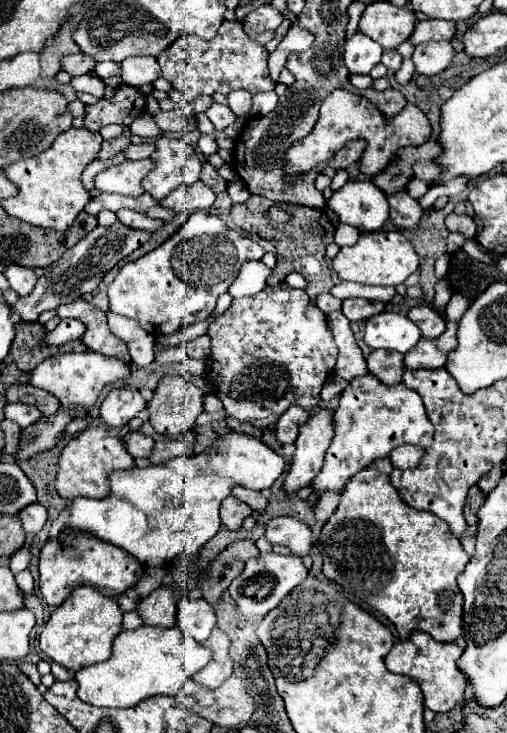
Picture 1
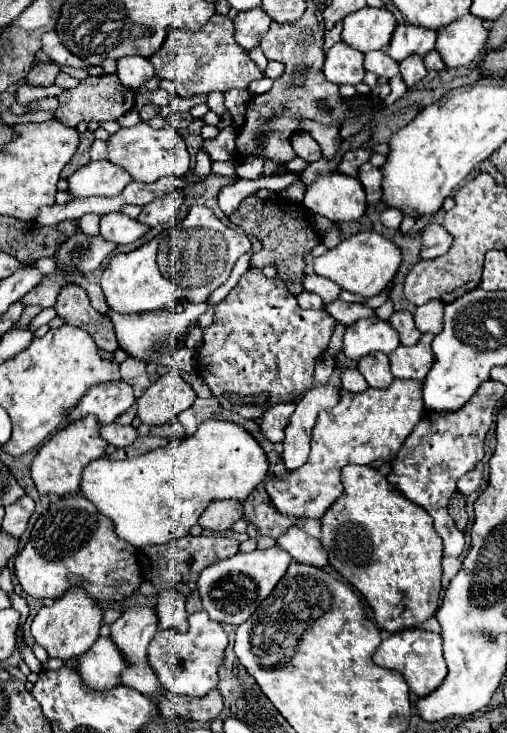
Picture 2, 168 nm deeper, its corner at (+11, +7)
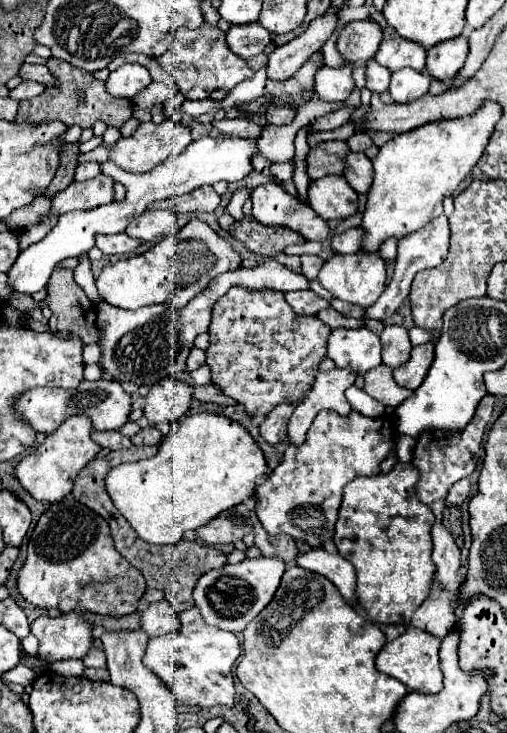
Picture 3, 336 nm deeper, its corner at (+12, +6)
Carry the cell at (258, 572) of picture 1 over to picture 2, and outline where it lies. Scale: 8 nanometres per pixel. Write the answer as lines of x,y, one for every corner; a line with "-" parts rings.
275,545
265,551
255,549
251,553
237,553
225,561
205,567
197,579
203,609
209,613
213,621
229,625
245,623
253,615
253,611
261,605
261,601
275,589
279,579
285,575
289,563
291,563
289,553

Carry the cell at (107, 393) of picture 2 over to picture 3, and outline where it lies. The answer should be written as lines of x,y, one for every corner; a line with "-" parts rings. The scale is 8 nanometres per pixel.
84,380
74,390
60,390
60,388
36,388
36,390
28,390
24,394
24,398
18,400
16,410
38,432
52,434
68,416
74,416
74,414
86,414
92,420
94,430
120,430
128,422
130,406
132,406
132,398
120,386
120,382
108,382
108,380
88,382
88,380

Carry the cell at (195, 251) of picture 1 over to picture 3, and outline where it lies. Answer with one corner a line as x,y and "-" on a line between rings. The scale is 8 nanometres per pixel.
192,218
184,228
180,228
178,234
160,240
148,252
104,266
96,286
100,298
116,308
136,310
152,304
168,304
172,300
176,308
182,308
196,298
196,294
204,292
212,278
236,270
240,262
240,254
226,238
214,232
210,224

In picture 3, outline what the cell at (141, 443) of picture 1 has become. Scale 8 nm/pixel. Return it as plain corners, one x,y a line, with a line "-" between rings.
92,432
92,438
94,442
98,442
100,446
106,446
110,450
122,450
122,448
130,448
132,442
130,438
122,436
120,432

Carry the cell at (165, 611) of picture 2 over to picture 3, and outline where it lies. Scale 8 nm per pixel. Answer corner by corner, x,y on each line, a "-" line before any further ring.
168,600
150,604
142,612
142,630
146,630
148,636
162,636
180,630
180,620
172,604

